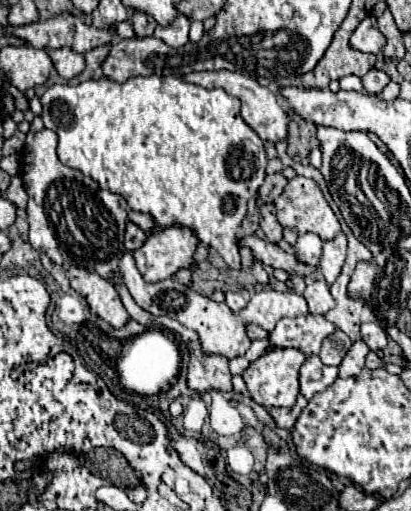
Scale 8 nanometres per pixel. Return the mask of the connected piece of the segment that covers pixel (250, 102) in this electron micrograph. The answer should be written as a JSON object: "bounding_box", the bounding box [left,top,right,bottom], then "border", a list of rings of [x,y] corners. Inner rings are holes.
{"bounding_box":[184,70,290,142],"border":[[[220,70],[220,72],[192,72],[188,76],[184,76],[186,82],[192,82],[192,84],[198,84],[202,88],[222,88],[224,92],[228,92],[230,96],[236,96],[240,98],[242,102],[242,120],[262,138],[262,140],[268,140],[268,142],[280,142],[280,140],[286,140],[288,138],[288,124],[290,124],[290,116],[286,112],[286,108],[280,104],[278,96],[260,86],[254,78],[248,78],[244,74],[236,74],[236,72],[228,72],[228,70]]]}

